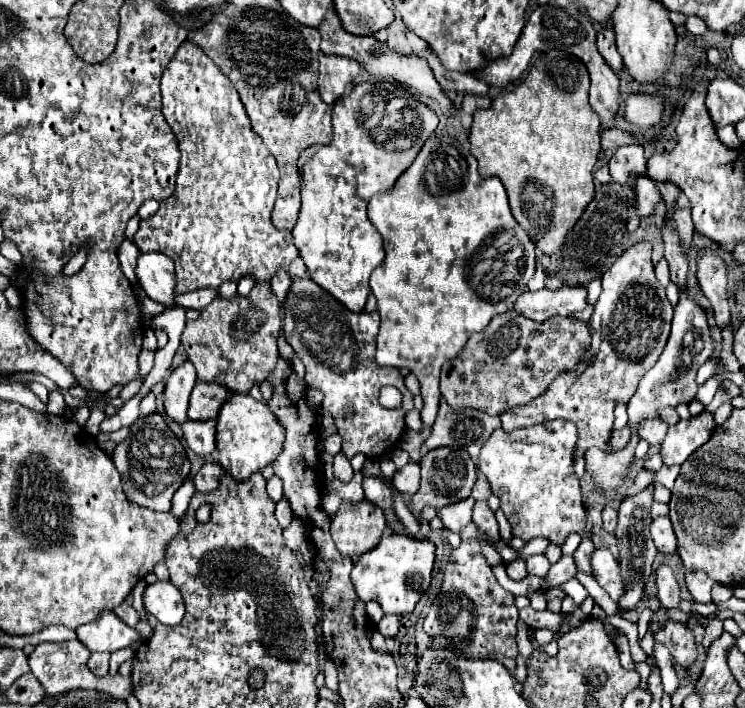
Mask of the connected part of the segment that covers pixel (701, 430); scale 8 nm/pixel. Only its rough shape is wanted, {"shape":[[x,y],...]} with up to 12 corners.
{"shape":[[704,411],[670,427],[664,465],[682,465],[712,437]]}

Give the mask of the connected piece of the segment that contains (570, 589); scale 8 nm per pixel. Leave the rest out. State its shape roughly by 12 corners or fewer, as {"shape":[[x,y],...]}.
{"shape":[[578,579],[562,583],[566,595],[574,599],[576,605],[588,597],[588,591]]}

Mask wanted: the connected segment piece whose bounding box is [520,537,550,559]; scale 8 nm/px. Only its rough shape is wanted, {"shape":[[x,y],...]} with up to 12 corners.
{"shape":[[544,537],[528,541],[520,549],[520,557],[526,559],[534,553],[544,553],[550,545]]}

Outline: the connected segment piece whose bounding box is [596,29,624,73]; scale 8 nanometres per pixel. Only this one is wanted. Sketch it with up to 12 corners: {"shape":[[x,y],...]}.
{"shape":[[614,31],[598,33],[596,45],[612,71],[622,71]]}

